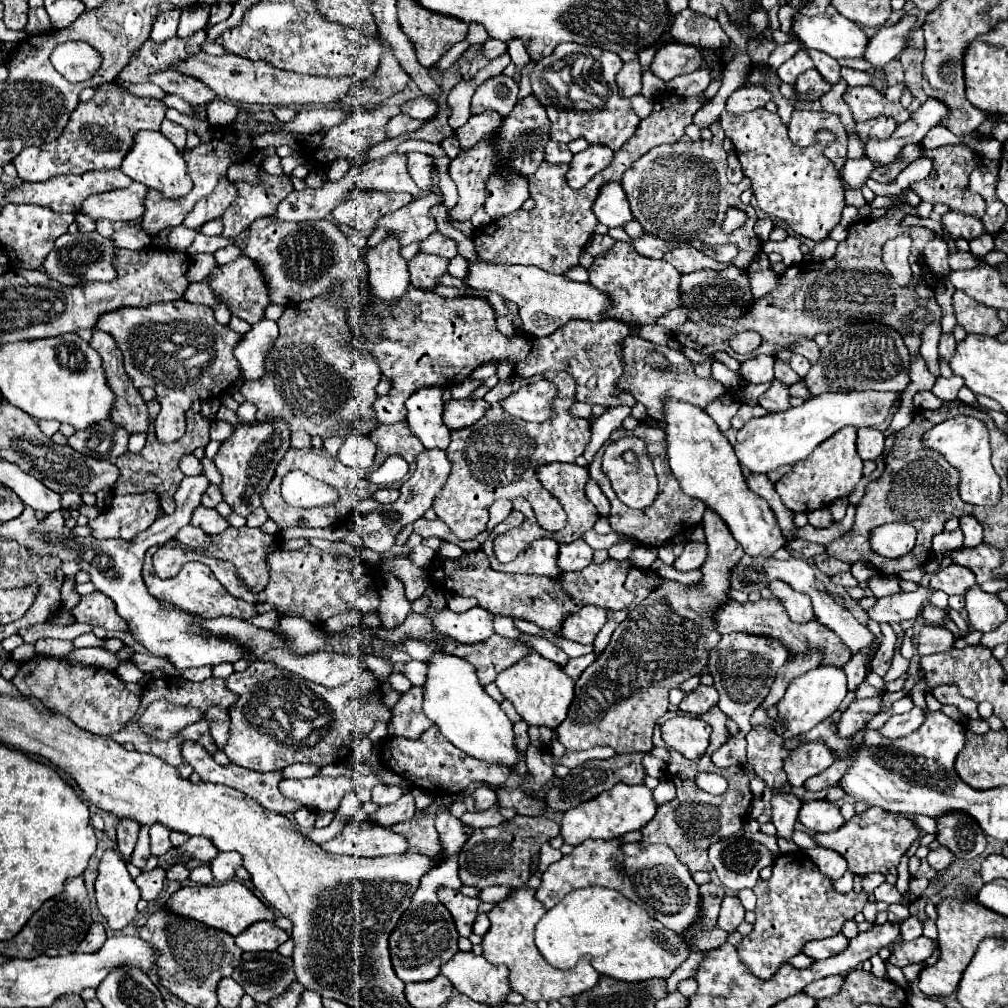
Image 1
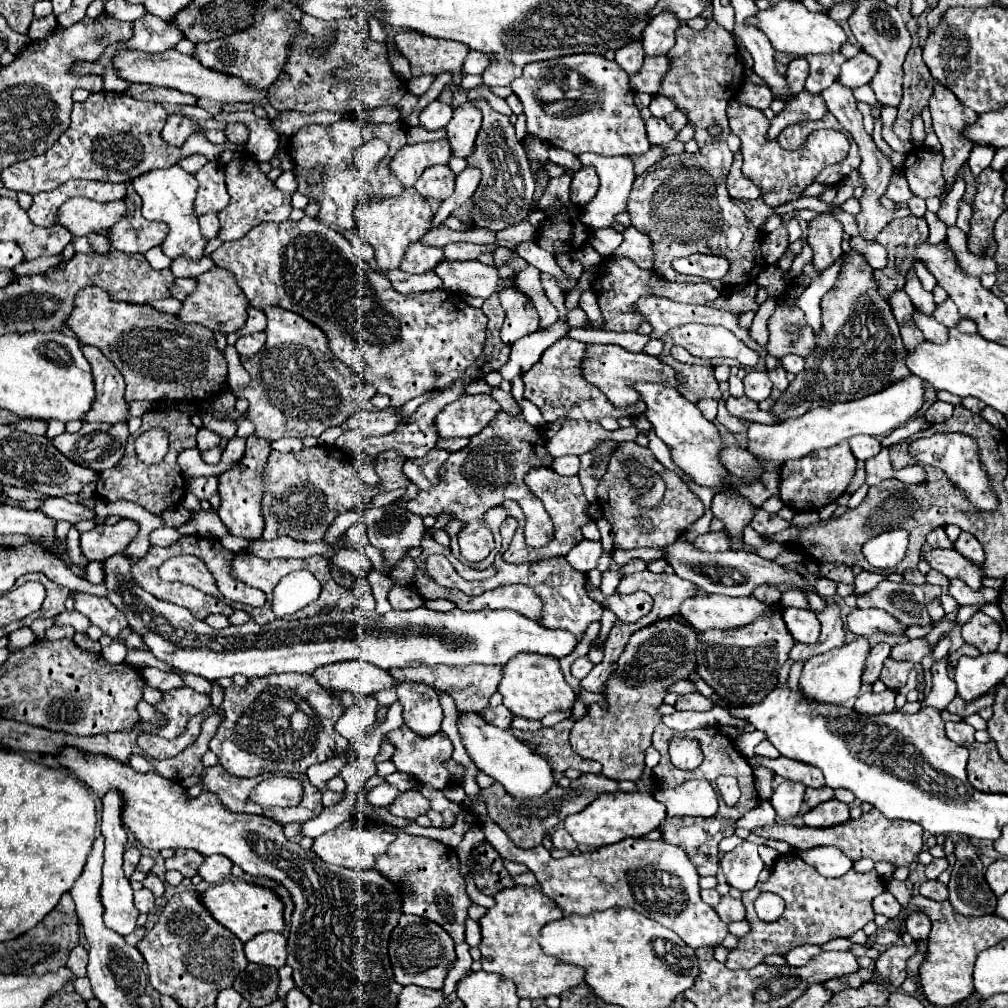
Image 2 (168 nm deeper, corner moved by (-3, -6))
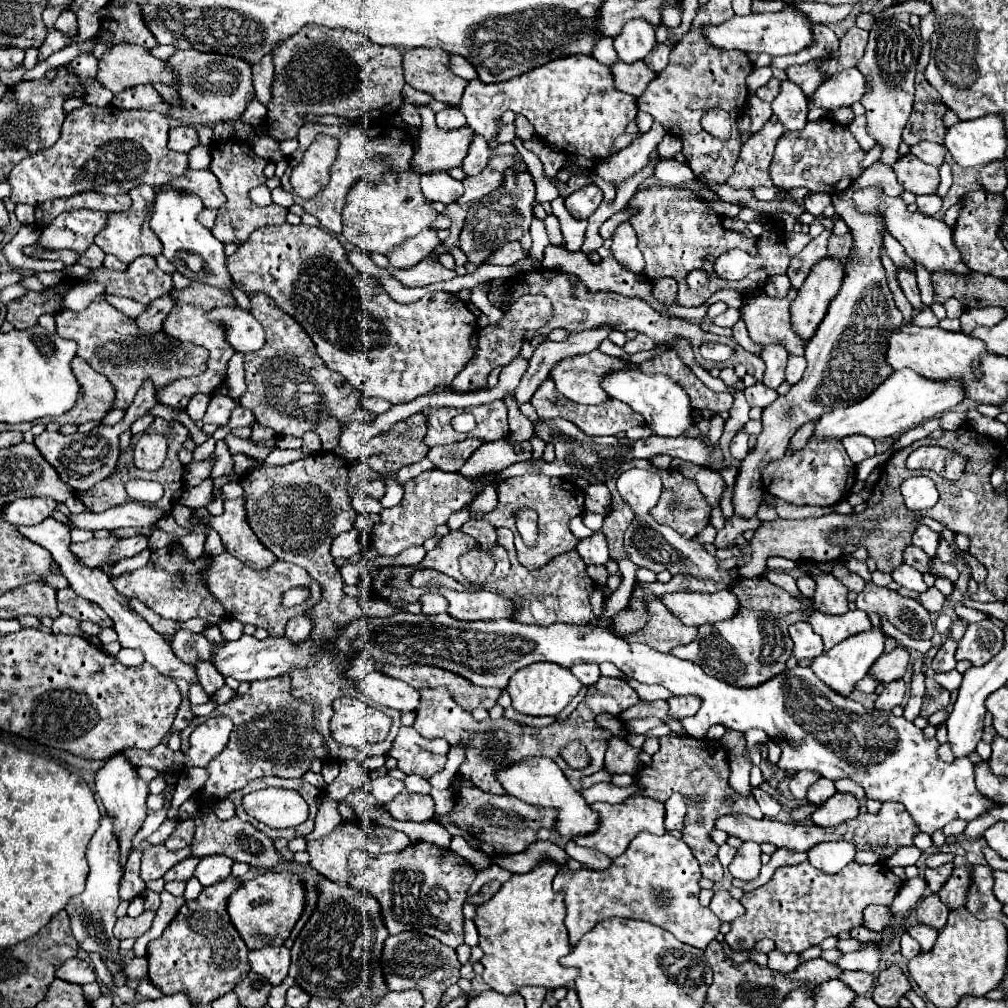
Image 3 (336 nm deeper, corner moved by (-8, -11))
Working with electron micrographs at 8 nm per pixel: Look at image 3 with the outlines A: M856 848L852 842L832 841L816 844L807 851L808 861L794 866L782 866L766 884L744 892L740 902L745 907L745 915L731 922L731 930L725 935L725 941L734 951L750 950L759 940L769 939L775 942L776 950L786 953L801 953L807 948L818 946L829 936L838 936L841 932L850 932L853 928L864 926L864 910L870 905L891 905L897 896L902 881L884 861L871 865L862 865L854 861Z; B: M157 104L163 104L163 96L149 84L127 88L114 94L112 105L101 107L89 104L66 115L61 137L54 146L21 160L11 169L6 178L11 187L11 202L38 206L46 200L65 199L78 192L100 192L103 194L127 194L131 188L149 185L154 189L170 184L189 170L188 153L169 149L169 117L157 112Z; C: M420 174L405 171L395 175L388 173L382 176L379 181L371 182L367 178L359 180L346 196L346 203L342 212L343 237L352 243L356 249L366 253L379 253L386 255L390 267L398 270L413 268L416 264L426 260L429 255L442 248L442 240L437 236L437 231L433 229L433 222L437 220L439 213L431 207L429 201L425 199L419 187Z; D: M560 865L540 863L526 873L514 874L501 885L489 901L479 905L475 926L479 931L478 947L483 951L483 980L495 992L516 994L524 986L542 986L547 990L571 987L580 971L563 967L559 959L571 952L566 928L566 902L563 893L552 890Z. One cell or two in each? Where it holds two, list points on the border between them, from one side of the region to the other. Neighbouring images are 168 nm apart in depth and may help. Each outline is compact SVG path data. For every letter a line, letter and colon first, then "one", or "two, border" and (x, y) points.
A: two, border (807, 861), (826, 873), (835, 873), (853, 861)
B: two, border (112, 106), (123, 109), (142, 108), (152, 110)
C: two, border (433, 230), (420, 231), (406, 239), (386, 255)
D: one

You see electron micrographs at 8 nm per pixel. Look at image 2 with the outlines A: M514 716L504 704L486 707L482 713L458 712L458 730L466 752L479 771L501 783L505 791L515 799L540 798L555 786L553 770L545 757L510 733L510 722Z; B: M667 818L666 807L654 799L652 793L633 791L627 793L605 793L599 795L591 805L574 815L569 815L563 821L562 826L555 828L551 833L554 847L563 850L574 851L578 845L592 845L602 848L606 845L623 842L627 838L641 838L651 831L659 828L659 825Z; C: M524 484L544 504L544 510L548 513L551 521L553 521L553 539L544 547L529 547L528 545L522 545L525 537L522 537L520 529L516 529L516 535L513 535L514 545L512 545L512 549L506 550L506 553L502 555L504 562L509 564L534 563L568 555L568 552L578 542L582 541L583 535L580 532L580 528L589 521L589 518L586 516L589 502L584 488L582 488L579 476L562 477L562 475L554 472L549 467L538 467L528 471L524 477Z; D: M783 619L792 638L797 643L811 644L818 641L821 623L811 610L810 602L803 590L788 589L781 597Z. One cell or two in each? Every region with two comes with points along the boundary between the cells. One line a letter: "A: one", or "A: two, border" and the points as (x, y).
A: two, border (482, 713), (482, 717), (488, 723), (508, 728)
B: two, border (560, 826), (570, 835), (578, 844)
C: one
D: two, border (783, 608), (785, 606), (793, 606), (810, 610)

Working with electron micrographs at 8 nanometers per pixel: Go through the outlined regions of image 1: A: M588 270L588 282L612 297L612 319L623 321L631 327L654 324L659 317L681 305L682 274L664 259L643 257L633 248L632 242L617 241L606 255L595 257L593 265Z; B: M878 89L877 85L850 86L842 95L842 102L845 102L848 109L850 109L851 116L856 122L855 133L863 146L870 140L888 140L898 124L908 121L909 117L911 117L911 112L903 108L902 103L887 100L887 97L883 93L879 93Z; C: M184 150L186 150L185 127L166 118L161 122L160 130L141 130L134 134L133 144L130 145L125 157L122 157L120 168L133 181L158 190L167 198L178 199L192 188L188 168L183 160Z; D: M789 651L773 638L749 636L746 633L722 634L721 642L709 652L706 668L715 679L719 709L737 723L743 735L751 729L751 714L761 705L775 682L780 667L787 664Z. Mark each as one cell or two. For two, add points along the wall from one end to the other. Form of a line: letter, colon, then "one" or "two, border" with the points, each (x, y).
A: one
B: two, border (856, 122), (879, 115), (887, 115), (897, 124)
C: two, border (160, 130), (170, 142), (181, 152)
D: one

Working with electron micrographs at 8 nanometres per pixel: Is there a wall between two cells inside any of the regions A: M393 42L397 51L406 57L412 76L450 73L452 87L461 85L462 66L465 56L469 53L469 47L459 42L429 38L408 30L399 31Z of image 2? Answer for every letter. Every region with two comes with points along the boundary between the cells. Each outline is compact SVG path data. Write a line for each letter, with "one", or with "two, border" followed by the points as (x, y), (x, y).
A: one

